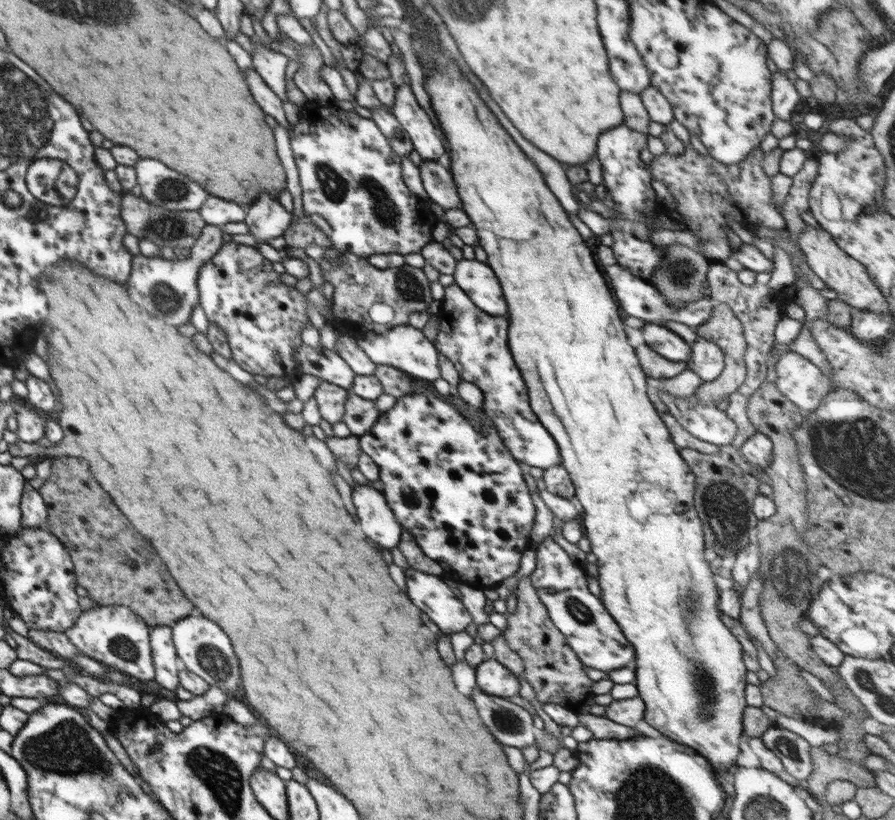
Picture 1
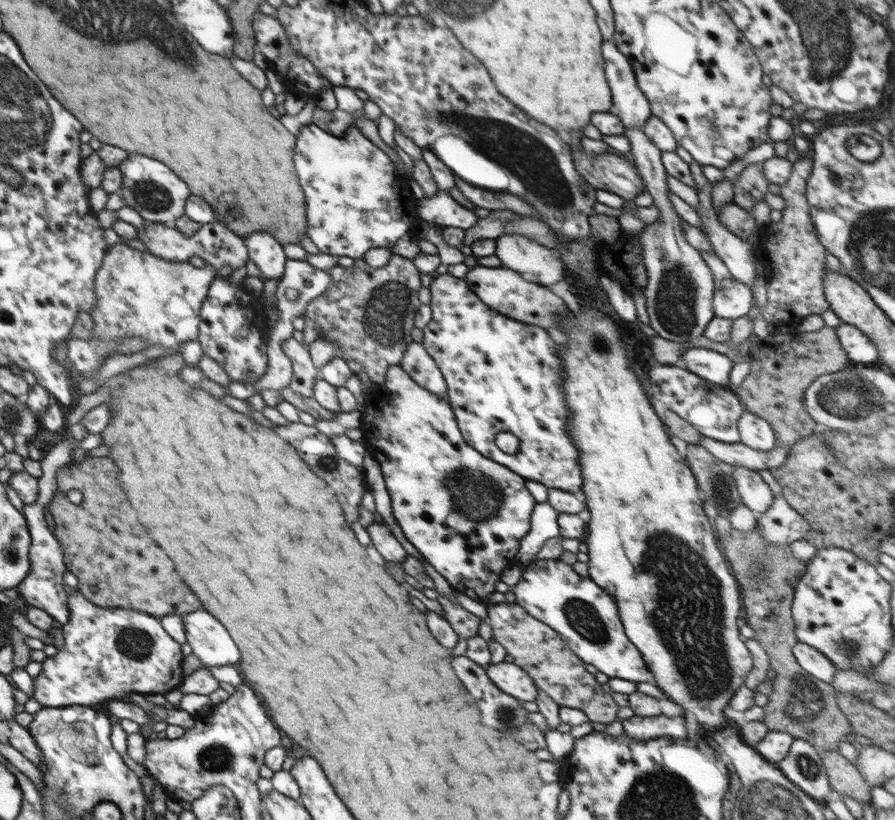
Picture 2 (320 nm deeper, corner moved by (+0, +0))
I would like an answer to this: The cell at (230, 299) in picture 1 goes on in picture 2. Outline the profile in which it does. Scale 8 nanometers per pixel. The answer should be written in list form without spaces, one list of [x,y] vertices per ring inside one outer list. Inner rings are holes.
[[[216,277],[208,290],[200,313],[198,341],[203,354],[224,368],[231,381],[256,382],[266,372],[270,328],[267,309],[260,307],[258,295],[245,289],[243,281]]]

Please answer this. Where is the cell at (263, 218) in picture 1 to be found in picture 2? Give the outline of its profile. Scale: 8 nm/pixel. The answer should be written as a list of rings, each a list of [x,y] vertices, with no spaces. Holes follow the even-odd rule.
[[[256,232],[246,236],[249,259],[260,269],[261,279],[282,279],[287,262],[283,245],[270,234]]]

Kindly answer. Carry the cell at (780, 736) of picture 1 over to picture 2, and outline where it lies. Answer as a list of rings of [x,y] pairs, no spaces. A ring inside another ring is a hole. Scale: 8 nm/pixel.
[[[795,739],[794,743],[790,744],[788,755],[778,761],[776,766],[789,782],[823,803],[824,799],[833,795],[823,761],[812,743]]]

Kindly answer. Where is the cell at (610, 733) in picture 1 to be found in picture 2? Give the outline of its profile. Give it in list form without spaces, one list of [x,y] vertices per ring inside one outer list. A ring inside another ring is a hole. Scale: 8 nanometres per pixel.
[[[660,714],[653,717],[641,717],[633,715],[628,719],[621,720],[628,738],[634,742],[644,742],[652,738],[670,736],[672,738],[684,738],[686,724],[680,716],[665,716]]]

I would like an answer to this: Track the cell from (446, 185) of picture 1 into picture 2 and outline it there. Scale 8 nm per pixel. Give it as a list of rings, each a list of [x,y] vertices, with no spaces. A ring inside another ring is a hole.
[[[439,190],[435,196],[415,201],[417,213],[422,221],[468,230],[478,222],[473,210],[460,205],[447,191]]]

